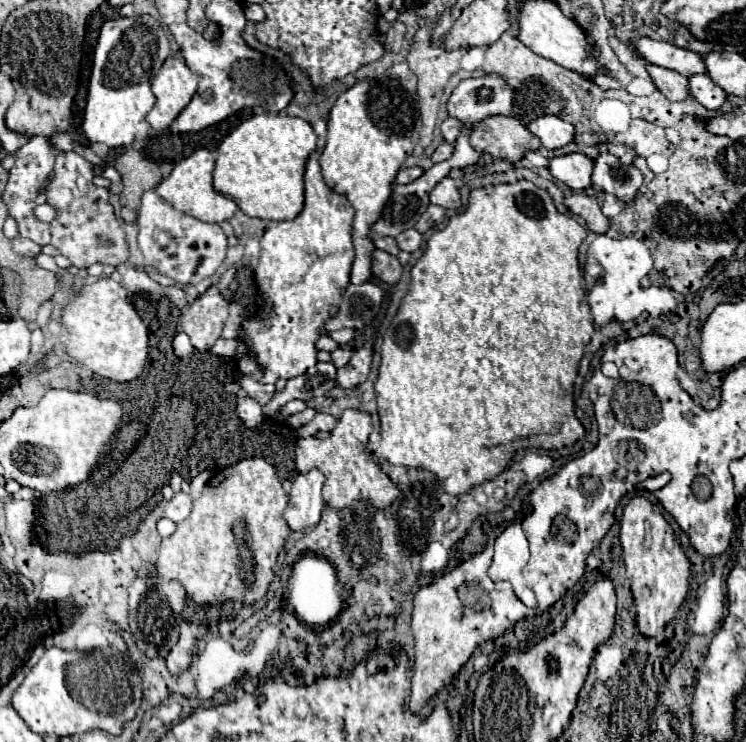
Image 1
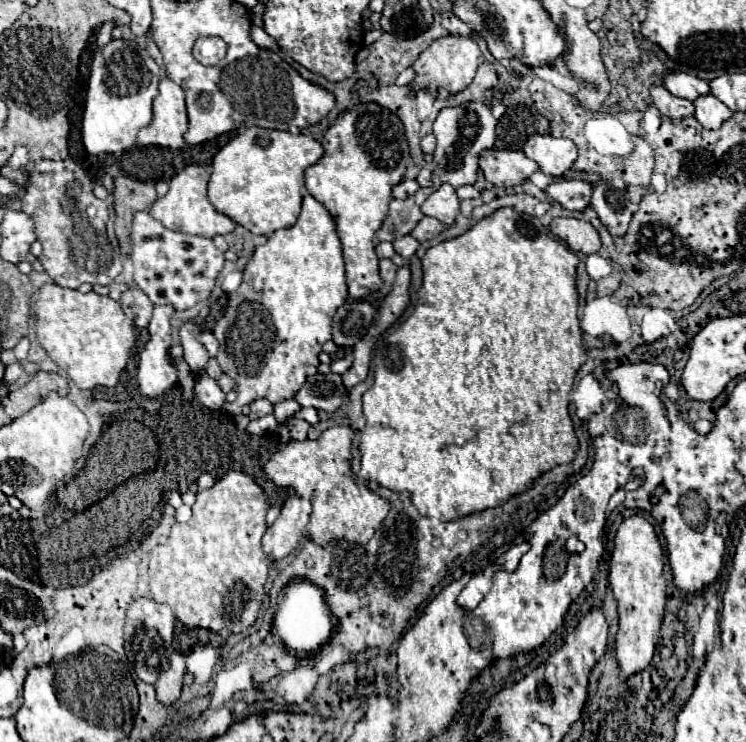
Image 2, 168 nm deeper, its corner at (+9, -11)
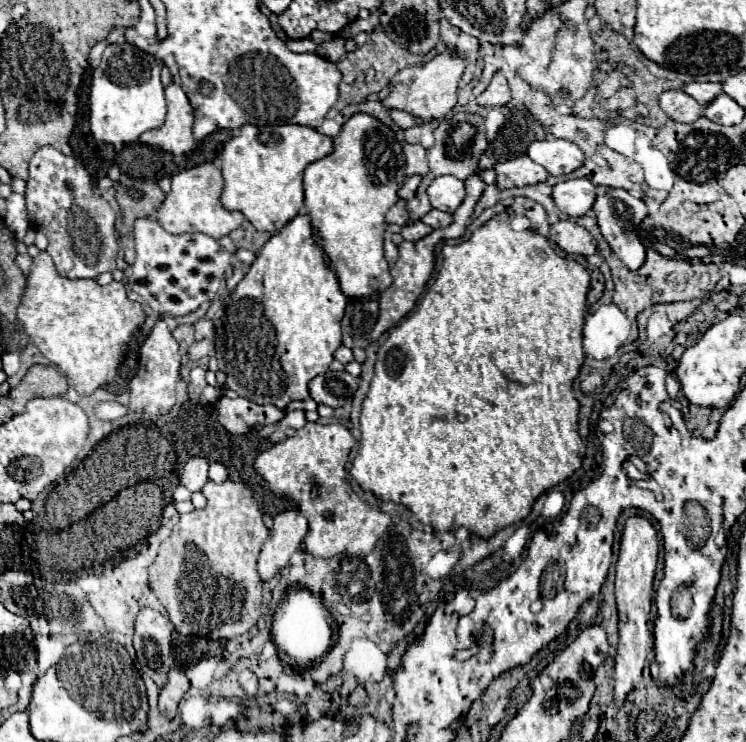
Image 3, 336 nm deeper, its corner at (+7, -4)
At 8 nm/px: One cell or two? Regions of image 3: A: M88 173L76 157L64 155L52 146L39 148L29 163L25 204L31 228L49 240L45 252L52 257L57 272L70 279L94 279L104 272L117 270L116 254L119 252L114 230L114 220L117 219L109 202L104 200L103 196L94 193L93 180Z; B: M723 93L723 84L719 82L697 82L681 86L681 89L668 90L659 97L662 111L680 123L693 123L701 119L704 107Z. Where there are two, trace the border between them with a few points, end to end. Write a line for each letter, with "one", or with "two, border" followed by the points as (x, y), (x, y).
A: one
B: two, border (680, 89), (691, 95), (703, 107)

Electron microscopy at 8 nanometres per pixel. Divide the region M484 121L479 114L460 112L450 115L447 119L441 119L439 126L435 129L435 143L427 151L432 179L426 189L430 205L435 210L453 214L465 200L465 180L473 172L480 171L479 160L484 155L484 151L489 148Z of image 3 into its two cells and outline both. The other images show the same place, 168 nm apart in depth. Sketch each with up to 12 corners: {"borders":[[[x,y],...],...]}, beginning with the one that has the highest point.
{"borders":[[[441,119],[427,151],[432,177],[465,181],[489,148],[485,120]],[[432,177],[432,208],[453,214],[465,200],[465,181]]]}

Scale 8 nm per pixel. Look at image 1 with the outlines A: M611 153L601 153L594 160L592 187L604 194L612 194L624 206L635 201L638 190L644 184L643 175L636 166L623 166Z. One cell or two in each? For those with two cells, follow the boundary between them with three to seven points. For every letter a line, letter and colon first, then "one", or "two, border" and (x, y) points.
A: one

